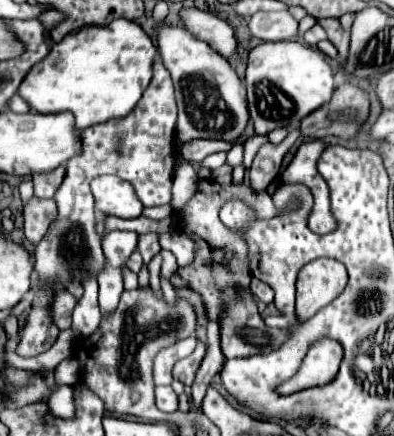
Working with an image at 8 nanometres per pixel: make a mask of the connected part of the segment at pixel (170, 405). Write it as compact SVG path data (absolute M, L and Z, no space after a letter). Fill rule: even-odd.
M155 387L155 397L157 397L157 407L165 413L177 411L177 395L171 387Z

